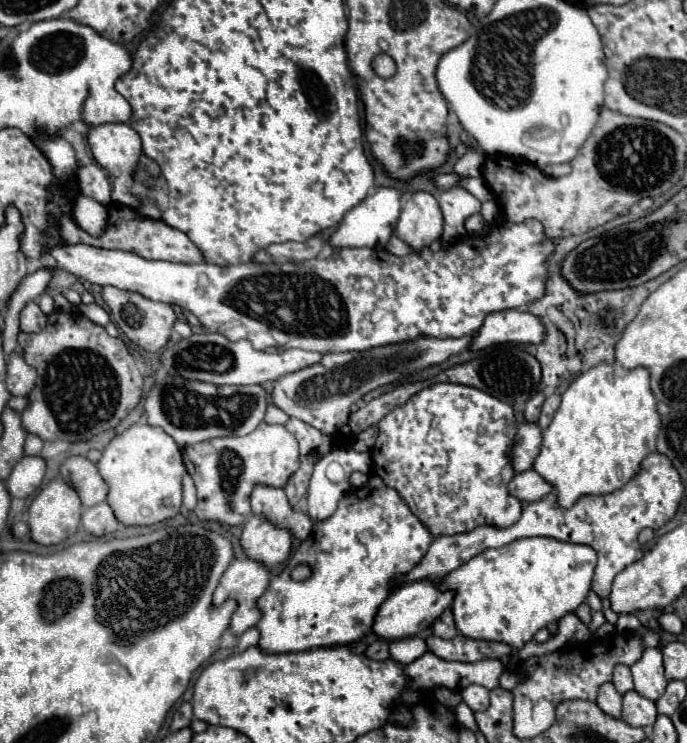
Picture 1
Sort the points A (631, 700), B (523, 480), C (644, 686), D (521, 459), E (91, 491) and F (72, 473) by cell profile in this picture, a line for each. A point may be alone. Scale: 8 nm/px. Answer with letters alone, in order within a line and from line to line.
A
B
C
D
E F

